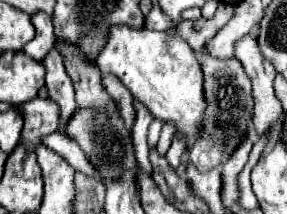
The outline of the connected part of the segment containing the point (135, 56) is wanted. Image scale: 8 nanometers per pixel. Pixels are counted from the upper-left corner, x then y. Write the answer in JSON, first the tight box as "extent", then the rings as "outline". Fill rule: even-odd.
{"extent":[96,24,206,144],"outline":[[[118,24],[116,28],[110,28],[108,40],[98,54],[96,64],[102,74],[116,74],[132,92],[132,96],[148,106],[154,118],[164,122],[172,120],[176,124],[176,132],[186,134],[190,144],[194,142],[200,130],[202,112],[206,110],[202,70],[194,50],[180,36],[168,36],[166,32],[128,28],[126,24]]]}

